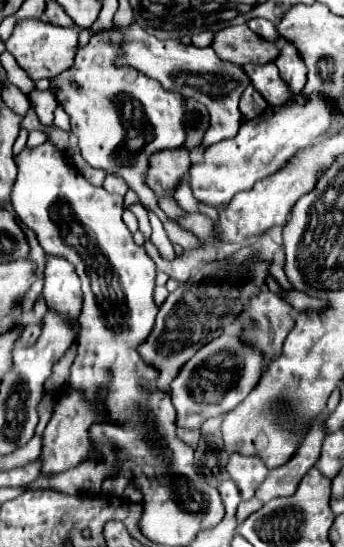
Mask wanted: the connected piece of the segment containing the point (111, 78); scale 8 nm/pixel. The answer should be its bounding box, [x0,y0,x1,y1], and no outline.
[50,33,200,249]

